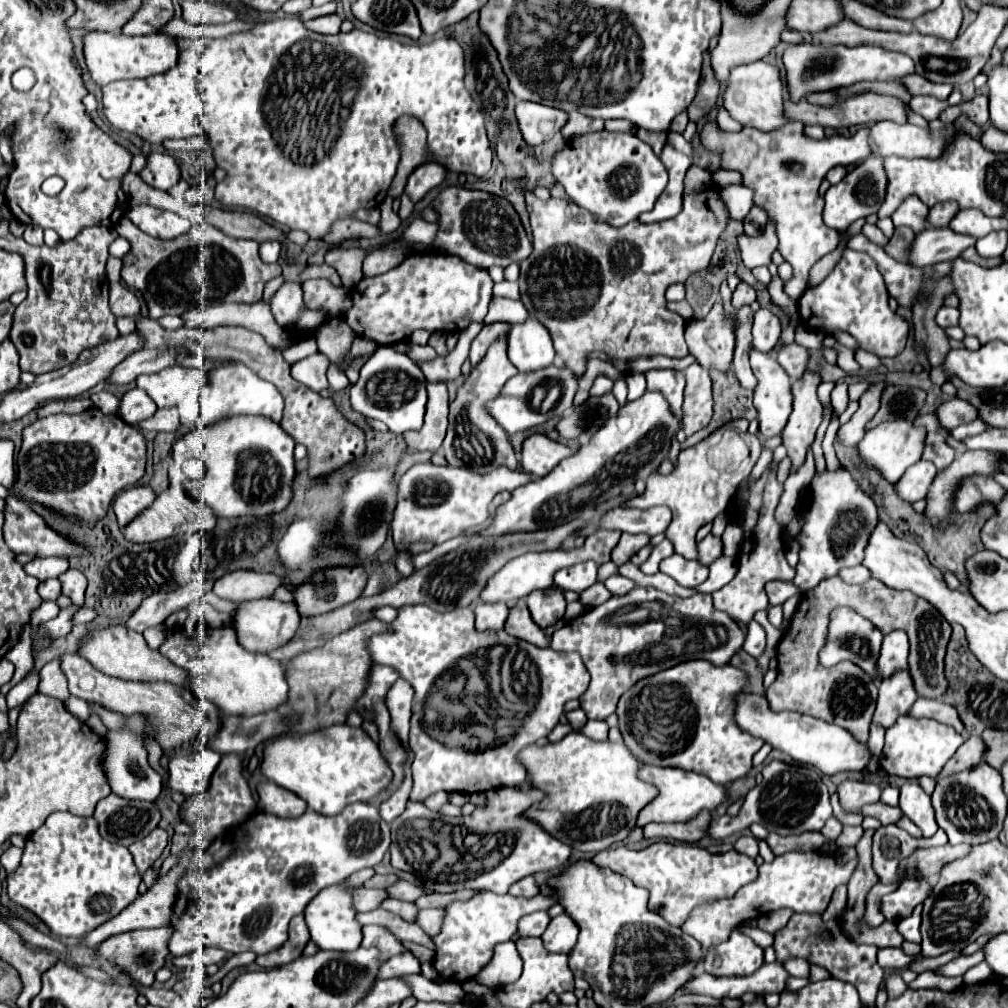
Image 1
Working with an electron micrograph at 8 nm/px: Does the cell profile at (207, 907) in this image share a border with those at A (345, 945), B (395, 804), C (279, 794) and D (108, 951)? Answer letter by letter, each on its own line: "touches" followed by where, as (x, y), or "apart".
A: touches (318, 893)
B: touches (380, 815)
C: touches (280, 816)
D: touches (171, 937)

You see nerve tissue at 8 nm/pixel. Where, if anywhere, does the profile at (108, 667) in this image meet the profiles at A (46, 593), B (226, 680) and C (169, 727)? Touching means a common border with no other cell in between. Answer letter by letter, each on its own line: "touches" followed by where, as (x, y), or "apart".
A: apart
B: touches (177, 665)
C: touches (129, 680)

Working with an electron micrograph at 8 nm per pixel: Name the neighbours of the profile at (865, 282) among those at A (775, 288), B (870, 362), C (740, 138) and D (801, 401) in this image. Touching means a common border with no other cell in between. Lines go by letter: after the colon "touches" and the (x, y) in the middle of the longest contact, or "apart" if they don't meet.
A: touches (797, 311)
B: touches (870, 352)
C: touches (802, 293)
D: apart

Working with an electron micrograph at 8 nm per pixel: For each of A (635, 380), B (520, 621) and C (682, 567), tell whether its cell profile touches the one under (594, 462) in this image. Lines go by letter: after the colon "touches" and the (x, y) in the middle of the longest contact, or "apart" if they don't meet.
A: touches (637, 397)
B: apart
C: apart

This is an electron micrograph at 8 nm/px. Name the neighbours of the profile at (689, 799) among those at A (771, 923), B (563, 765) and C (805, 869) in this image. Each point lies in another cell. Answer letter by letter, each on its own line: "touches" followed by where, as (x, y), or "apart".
A: apart
B: touches (649, 801)
C: apart

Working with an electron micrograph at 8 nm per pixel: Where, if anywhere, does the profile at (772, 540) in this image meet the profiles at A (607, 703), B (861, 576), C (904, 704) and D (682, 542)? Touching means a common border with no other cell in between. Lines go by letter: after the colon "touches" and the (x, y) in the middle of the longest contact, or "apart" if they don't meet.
A: touches (721, 609)
B: apart
C: apart
D: touches (735, 491)

